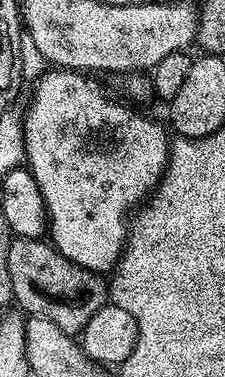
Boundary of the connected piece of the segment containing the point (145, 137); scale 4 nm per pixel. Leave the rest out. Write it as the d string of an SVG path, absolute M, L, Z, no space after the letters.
M48 68L34 82L35 90L31 93L31 102L27 105L27 110L22 110L23 119L23 151L25 154L26 168L31 170L33 179L37 179L37 187L41 187L41 199L45 199L47 208L47 228L49 230L50 244L55 246L57 252L65 255L77 267L85 267L89 271L100 275L107 275L119 264L120 257L123 256L124 248L127 244L129 232L129 218L134 214L140 205L144 204L155 191L155 186L163 177L163 172L167 166L167 156L171 150L169 144L168 130L158 125L151 117L146 117L139 109L134 109L126 100L111 101L111 97L94 81L94 76L88 75L78 69Z

